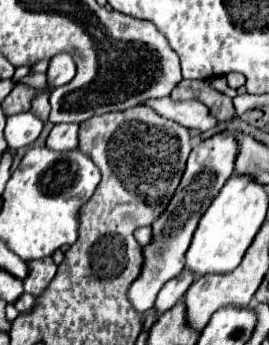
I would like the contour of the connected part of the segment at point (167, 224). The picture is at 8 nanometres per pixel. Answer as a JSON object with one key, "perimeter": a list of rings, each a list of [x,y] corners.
{"perimeter":[[[215,134],[191,150],[185,174],[181,178],[181,184],[175,190],[175,196],[167,204],[165,212],[151,226],[153,238],[147,246],[143,246],[141,274],[137,280],[133,280],[133,284],[127,290],[127,298],[129,298],[131,306],[137,310],[137,314],[145,316],[153,308],[155,296],[163,288],[163,284],[169,282],[171,278],[175,278],[183,270],[183,266],[185,266],[183,256],[191,244],[193,232],[195,232],[201,216],[213,202],[213,198],[219,194],[219,190],[223,188],[227,178],[233,174],[235,156],[237,156],[237,142],[225,134]]]}

